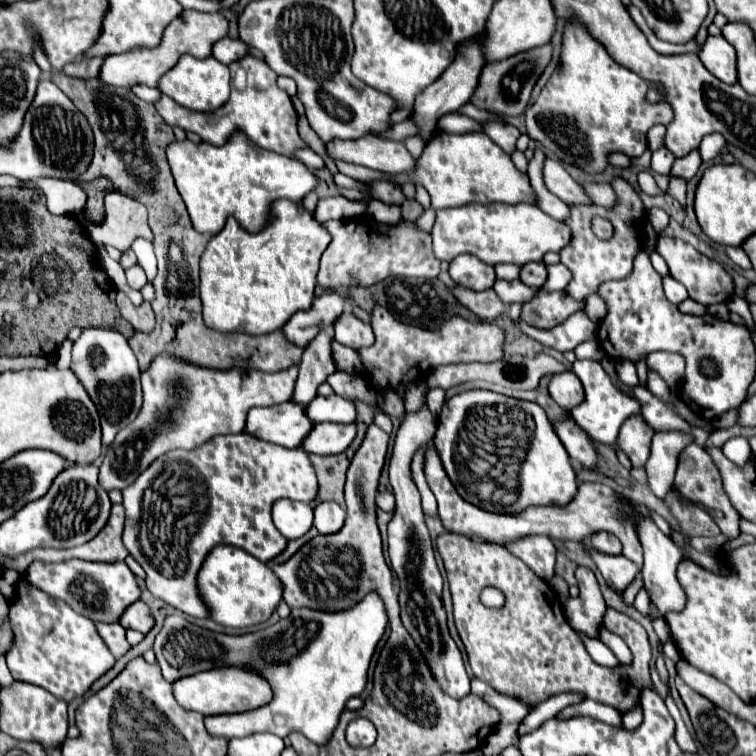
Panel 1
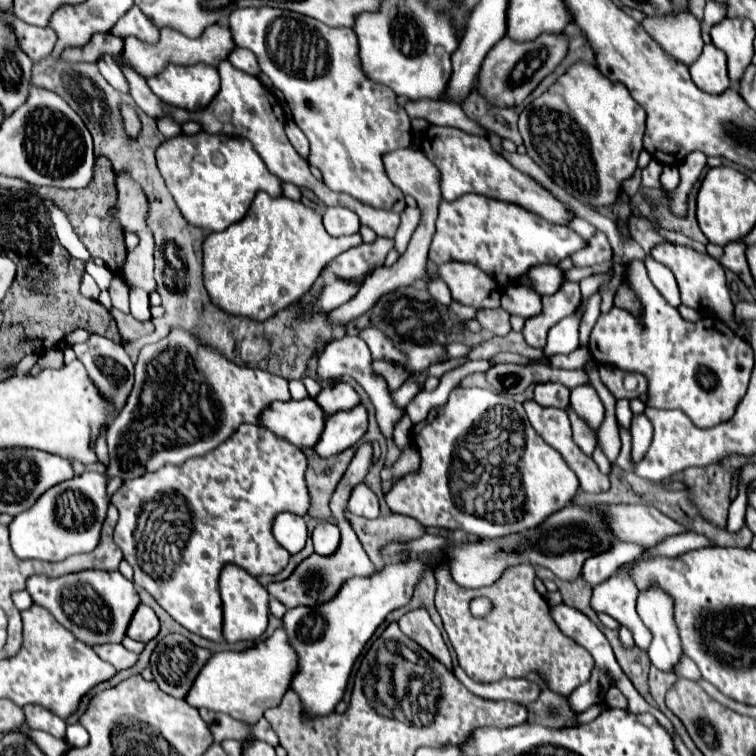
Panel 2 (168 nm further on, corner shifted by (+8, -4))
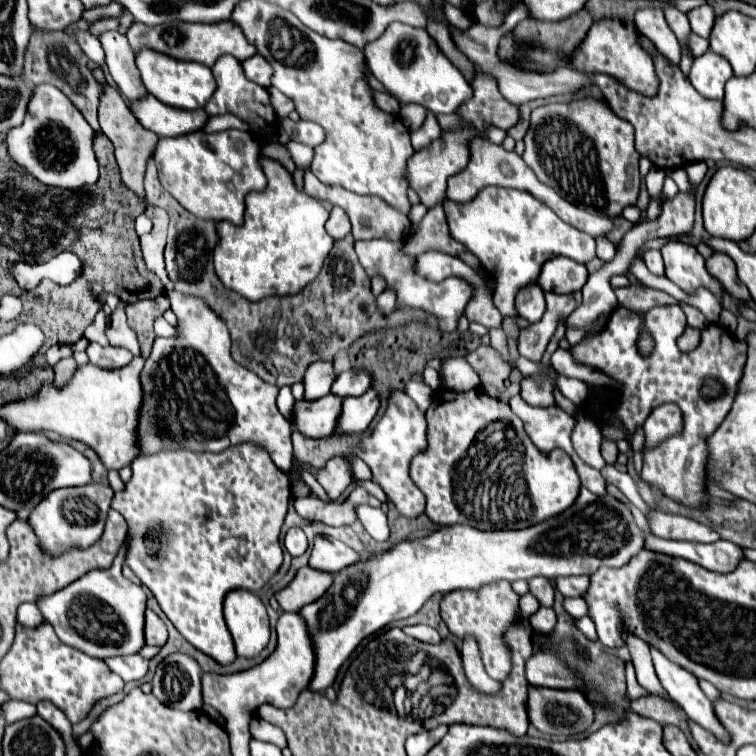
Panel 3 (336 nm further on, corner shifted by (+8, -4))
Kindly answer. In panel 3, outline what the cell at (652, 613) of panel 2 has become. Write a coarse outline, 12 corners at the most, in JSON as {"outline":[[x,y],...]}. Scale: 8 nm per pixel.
{"outline":[[651,648],[661,686],[693,722],[727,742],[697,678]]}

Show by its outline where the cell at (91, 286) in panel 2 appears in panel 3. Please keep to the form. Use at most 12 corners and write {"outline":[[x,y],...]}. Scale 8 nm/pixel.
{"outline":[[103,309],[95,316],[95,324],[85,330],[83,338],[109,345],[105,336],[105,314]]}

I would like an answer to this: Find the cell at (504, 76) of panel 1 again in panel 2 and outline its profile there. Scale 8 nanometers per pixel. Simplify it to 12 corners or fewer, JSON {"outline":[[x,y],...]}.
{"outline":[[567,34],[505,36],[481,66],[479,92],[517,106],[567,56]]}

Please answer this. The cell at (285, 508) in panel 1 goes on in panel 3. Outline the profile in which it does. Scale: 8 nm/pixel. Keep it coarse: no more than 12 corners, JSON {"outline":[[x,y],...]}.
{"outline":[[289,528],[283,544],[291,556],[301,556],[309,546],[301,528]]}

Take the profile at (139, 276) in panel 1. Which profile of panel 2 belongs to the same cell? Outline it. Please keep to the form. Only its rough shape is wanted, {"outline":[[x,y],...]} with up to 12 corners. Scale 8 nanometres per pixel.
{"outline":[[113,278],[109,294],[113,306],[129,314],[129,288]]}

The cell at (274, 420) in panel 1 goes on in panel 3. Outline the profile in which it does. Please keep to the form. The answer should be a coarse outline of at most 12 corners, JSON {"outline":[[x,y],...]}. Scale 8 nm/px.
{"outline":[[341,398],[299,400],[293,426],[319,440],[331,436]]}

